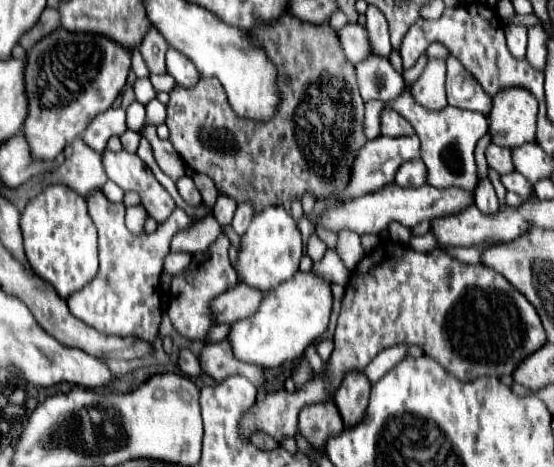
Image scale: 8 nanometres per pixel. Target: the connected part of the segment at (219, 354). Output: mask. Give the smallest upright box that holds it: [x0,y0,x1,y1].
[200,342,264,388]

